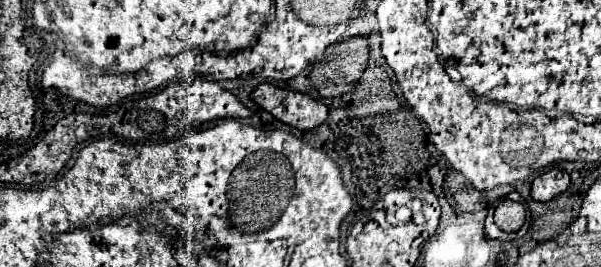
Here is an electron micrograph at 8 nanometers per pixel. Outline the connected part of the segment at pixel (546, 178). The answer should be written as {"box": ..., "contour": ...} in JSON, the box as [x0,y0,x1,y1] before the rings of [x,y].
{"box":[531,168,569,202],"contour":[[[559,168],[547,170],[533,180],[531,198],[537,202],[547,202],[557,194],[565,192],[567,186],[569,186],[569,174],[565,170],[559,170]]]}

